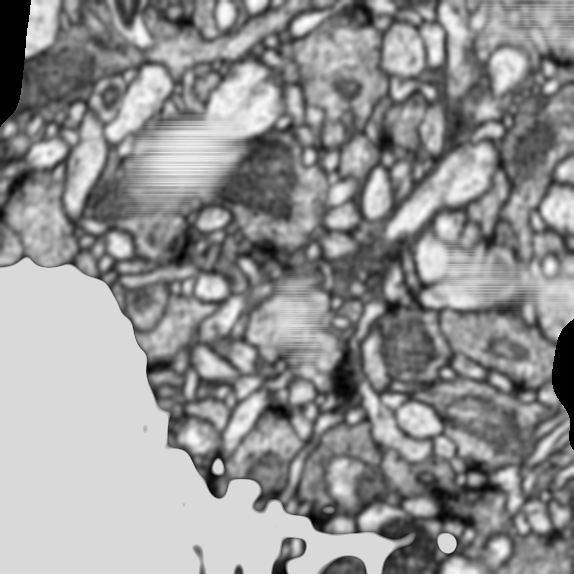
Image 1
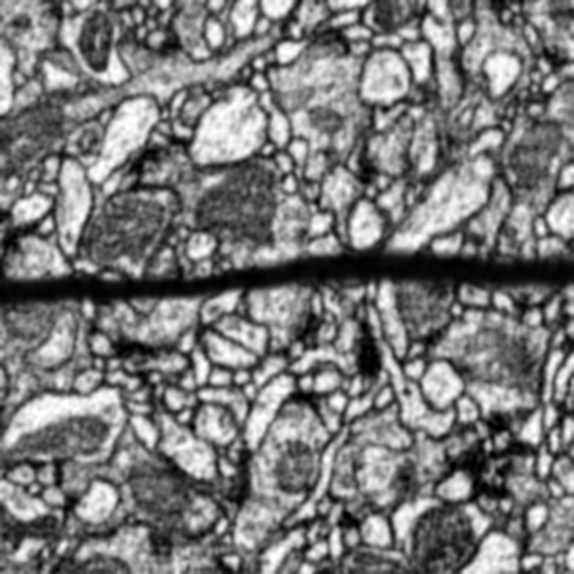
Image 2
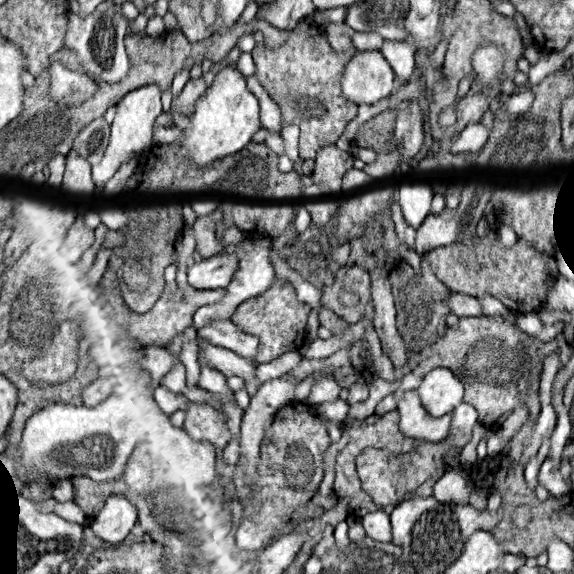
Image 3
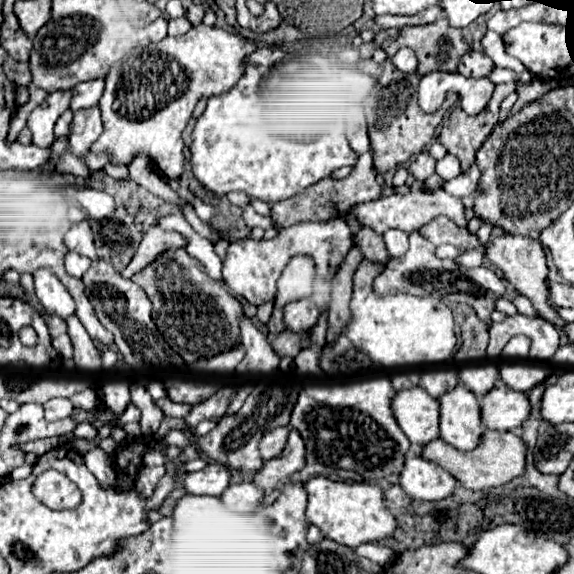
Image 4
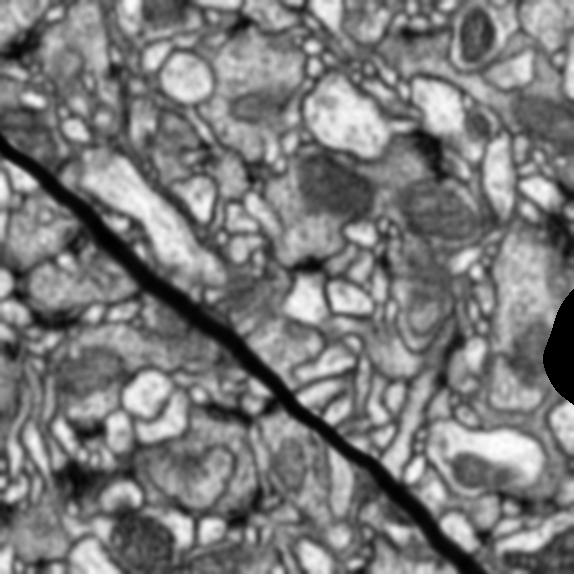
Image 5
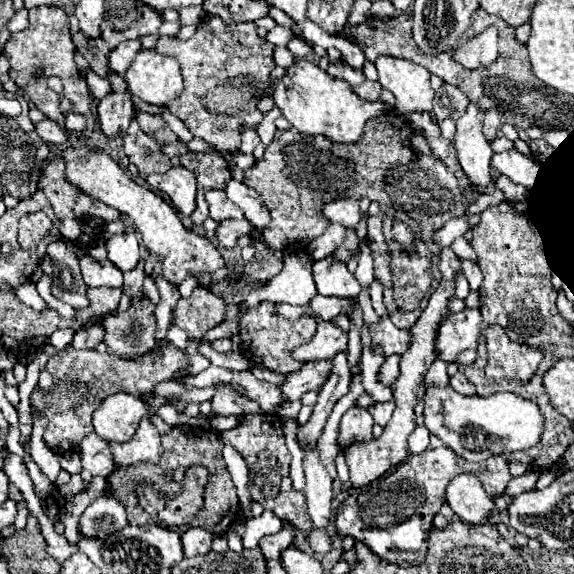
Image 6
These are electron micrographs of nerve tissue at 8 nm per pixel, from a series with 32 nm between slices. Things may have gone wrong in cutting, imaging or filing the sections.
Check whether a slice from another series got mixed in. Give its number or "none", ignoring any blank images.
4

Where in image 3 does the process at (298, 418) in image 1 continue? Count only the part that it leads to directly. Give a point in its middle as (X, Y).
(335, 429)

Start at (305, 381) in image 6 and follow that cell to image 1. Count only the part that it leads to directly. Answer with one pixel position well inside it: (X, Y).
(210, 366)

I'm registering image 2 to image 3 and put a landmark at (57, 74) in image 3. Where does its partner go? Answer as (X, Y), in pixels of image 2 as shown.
(46, 71)

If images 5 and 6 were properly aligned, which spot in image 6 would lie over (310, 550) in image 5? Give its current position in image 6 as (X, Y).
(294, 557)

